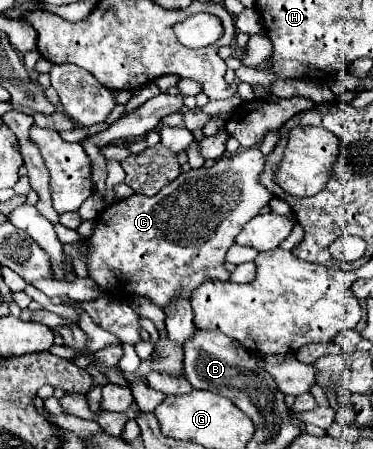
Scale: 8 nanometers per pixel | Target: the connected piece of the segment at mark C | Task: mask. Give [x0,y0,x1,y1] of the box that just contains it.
[89,148,273,306]

